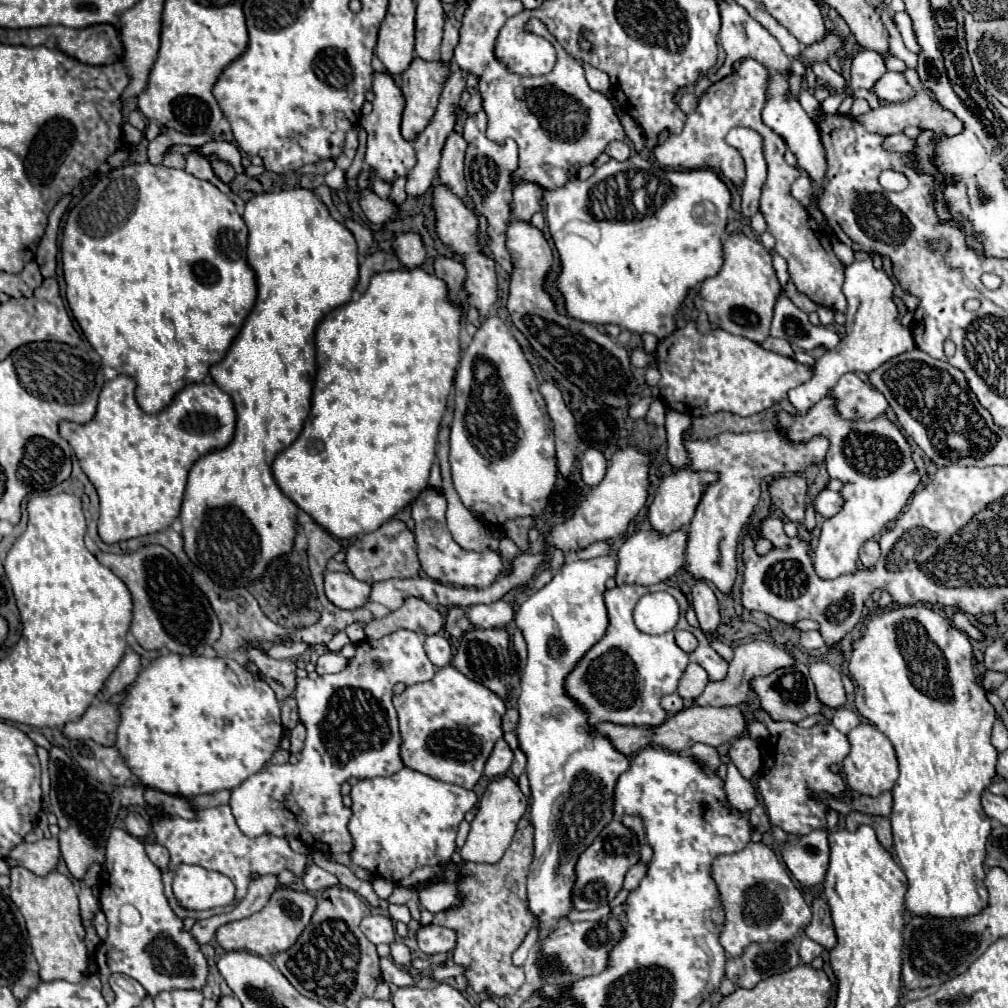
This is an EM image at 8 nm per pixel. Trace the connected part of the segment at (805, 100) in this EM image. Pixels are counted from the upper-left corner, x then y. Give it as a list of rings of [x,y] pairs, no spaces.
[[[802,91],[800,93],[800,97],[798,97],[798,101],[800,101],[800,105],[802,105],[802,109],[816,121],[816,117],[818,117],[818,113],[820,113],[820,103],[818,103],[818,99],[812,95],[812,93],[808,93],[808,91]]]

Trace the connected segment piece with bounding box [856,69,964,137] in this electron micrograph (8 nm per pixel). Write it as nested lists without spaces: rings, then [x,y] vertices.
[[[906,69],[906,79],[912,83],[914,91],[916,91],[916,99],[910,99],[910,101],[904,101],[904,103],[882,103],[878,109],[874,111],[868,111],[860,117],[856,117],[870,133],[878,133],[878,135],[894,135],[894,133],[900,133],[904,131],[904,127],[920,127],[920,129],[930,129],[932,133],[936,133],[938,137],[954,137],[958,133],[964,131],[964,123],[948,109],[944,109],[936,97],[932,97],[924,87],[922,83],[916,81],[916,71],[914,69]]]

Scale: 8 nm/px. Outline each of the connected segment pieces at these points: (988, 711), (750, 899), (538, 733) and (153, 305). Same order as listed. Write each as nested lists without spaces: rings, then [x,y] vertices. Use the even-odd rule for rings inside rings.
[[[920,603],[918,605],[906,605],[906,607],[894,607],[890,611],[872,615],[868,619],[860,639],[856,639],[852,643],[852,655],[850,655],[850,661],[848,661],[848,671],[850,671],[850,677],[854,679],[854,685],[856,685],[856,709],[864,719],[868,719],[872,725],[876,725],[892,741],[892,745],[896,749],[898,765],[900,765],[900,777],[898,777],[898,781],[892,789],[894,807],[892,807],[890,821],[892,821],[892,833],[894,833],[894,851],[896,851],[900,865],[904,867],[906,877],[908,877],[906,909],[914,915],[964,917],[964,915],[974,915],[976,911],[982,911],[986,907],[986,901],[988,901],[988,893],[986,893],[986,887],[984,887],[984,857],[986,857],[986,839],[990,835],[992,823],[990,823],[990,817],[982,809],[980,795],[992,783],[992,779],[996,775],[994,767],[996,767],[998,751],[990,743],[990,733],[992,733],[992,725],[994,725],[994,719],[996,719],[996,711],[986,701],[986,691],[976,683],[972,657],[974,657],[974,651],[972,651],[970,639],[962,631],[952,627],[950,619],[946,619],[944,615],[940,615],[940,613],[936,613],[930,607],[920,605]]]
[[[750,841],[738,853],[718,855],[712,861],[710,875],[718,887],[724,909],[720,945],[732,957],[738,957],[752,941],[794,941],[812,917],[808,903],[788,877],[780,859],[764,843]]]
[[[610,555],[596,557],[596,559],[588,559],[588,561],[572,559],[572,561],[568,561],[568,563],[552,577],[552,581],[550,581],[546,587],[542,587],[542,589],[536,591],[534,595],[530,595],[530,597],[520,605],[520,609],[518,609],[518,613],[516,613],[516,617],[514,617],[516,625],[522,629],[524,639],[526,639],[526,643],[528,643],[528,663],[526,663],[526,669],[524,669],[522,679],[520,679],[520,697],[518,697],[520,723],[518,723],[516,735],[518,735],[518,741],[520,741],[520,749],[524,751],[526,759],[528,759],[526,773],[528,773],[530,789],[532,789],[532,803],[530,803],[530,815],[532,815],[532,817],[530,817],[530,823],[534,825],[534,831],[536,831],[536,833],[534,833],[534,847],[536,847],[536,851],[534,851],[534,861],[532,861],[530,875],[528,875],[528,909],[530,909],[530,913],[534,915],[534,919],[536,919],[536,929],[538,929],[540,933],[550,931],[552,927],[556,927],[556,925],[558,925],[560,921],[564,921],[566,915],[574,909],[574,903],[572,903],[572,887],[574,887],[574,883],[576,883],[576,863],[578,863],[580,855],[588,849],[588,845],[594,843],[594,839],[600,835],[600,831],[614,819],[614,787],[616,787],[618,777],[620,777],[624,771],[628,771],[628,767],[630,767],[630,759],[628,759],[624,753],[620,753],[606,735],[602,735],[602,733],[596,731],[596,727],[594,727],[594,725],[590,723],[590,719],[588,719],[590,713],[588,713],[584,707],[580,707],[580,705],[566,693],[566,679],[568,679],[568,675],[574,671],[574,667],[578,665],[578,661],[604,637],[604,633],[606,633],[606,629],[608,629],[608,611],[606,611],[606,605],[604,605],[602,595],[604,595],[604,591],[606,591],[606,585],[604,585],[606,579],[610,579],[610,577],[614,577],[614,575],[616,575],[616,561],[614,561]]]
[[[134,163],[128,167],[112,169],[106,174],[101,174],[98,179],[106,182],[106,188],[100,197],[92,201],[83,209],[76,209],[80,201],[72,208],[68,221],[64,225],[62,235],[62,267],[64,267],[64,279],[66,279],[66,299],[68,307],[74,319],[78,321],[82,333],[86,335],[88,343],[96,349],[96,353],[102,357],[102,363],[108,367],[114,367],[118,373],[126,373],[136,381],[136,401],[146,413],[160,413],[166,409],[176,393],[180,393],[184,387],[202,383],[202,379],[208,375],[210,367],[224,359],[232,339],[238,335],[246,315],[254,307],[256,301],[256,275],[252,267],[248,265],[248,229],[244,219],[238,215],[236,205],[218,191],[212,183],[196,179],[194,175],[184,173],[182,169],[170,169],[164,165],[150,165],[150,163]],[[86,211],[92,215],[86,217]]]

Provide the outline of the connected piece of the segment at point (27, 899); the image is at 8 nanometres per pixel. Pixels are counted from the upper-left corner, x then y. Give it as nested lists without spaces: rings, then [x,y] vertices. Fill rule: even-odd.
[[[14,867],[10,879],[10,899],[16,903],[26,919],[30,945],[40,965],[40,981],[80,981],[88,969],[88,951],[84,941],[86,929],[82,925],[78,895],[72,881],[58,871],[52,871],[46,877],[38,877],[24,867]]]

